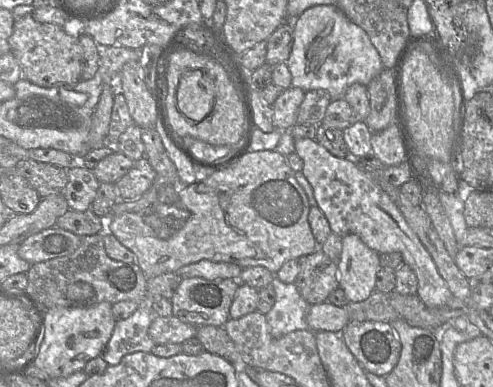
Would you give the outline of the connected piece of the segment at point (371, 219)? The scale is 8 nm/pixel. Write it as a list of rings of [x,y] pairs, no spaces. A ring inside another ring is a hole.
[[[294,138],[294,152],[303,160],[302,173],[313,188],[318,207],[327,218],[331,231],[340,238],[355,234],[378,254],[399,252],[418,280],[417,295],[428,308],[446,305],[452,299],[446,282],[413,232],[397,204],[359,168],[351,156],[339,158],[332,155],[314,139]]]

